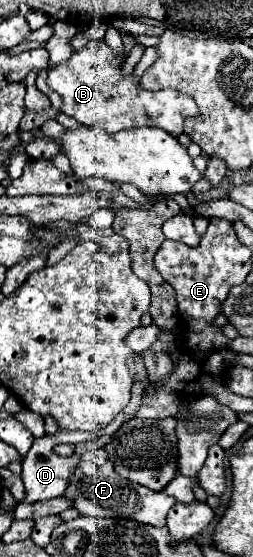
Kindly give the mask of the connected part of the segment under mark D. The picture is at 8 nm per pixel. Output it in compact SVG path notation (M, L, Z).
M59 430L57 434L45 434L41 438L35 438L29 454L23 458L23 470L21 470L21 480L25 482L25 498L23 502L33 504L33 502L41 502L41 500L49 500L49 498L57 498L63 494L65 486L67 486L67 478L73 470L73 466L77 466L77 456L57 456L53 452L53 446L59 443L84 443L95 438L95 432L87 431L70 431Z

